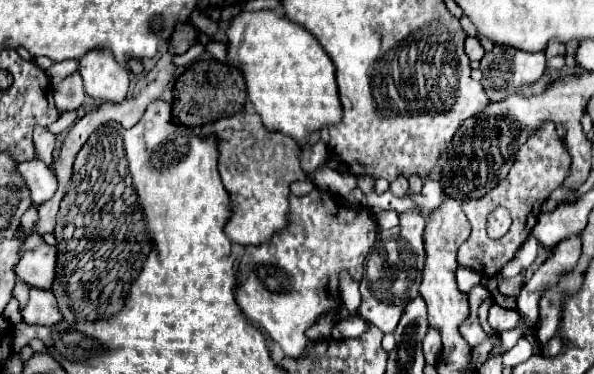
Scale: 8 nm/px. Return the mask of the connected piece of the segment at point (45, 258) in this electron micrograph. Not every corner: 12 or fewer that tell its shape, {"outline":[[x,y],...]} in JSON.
{"outline":[[40,243],[24,251],[16,277],[30,287],[50,289],[56,247]]}

